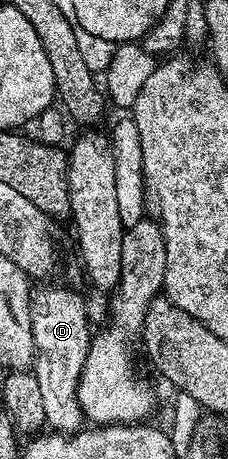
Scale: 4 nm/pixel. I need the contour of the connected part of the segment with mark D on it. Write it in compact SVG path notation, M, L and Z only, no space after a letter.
M41 289L32 294L33 318L31 319L31 335L33 336L33 363L31 371L35 379L39 379L39 392L43 398L43 415L46 426L54 434L72 435L82 428L83 414L77 403L77 388L87 363L91 328L89 317L85 314L85 301L73 289Z

